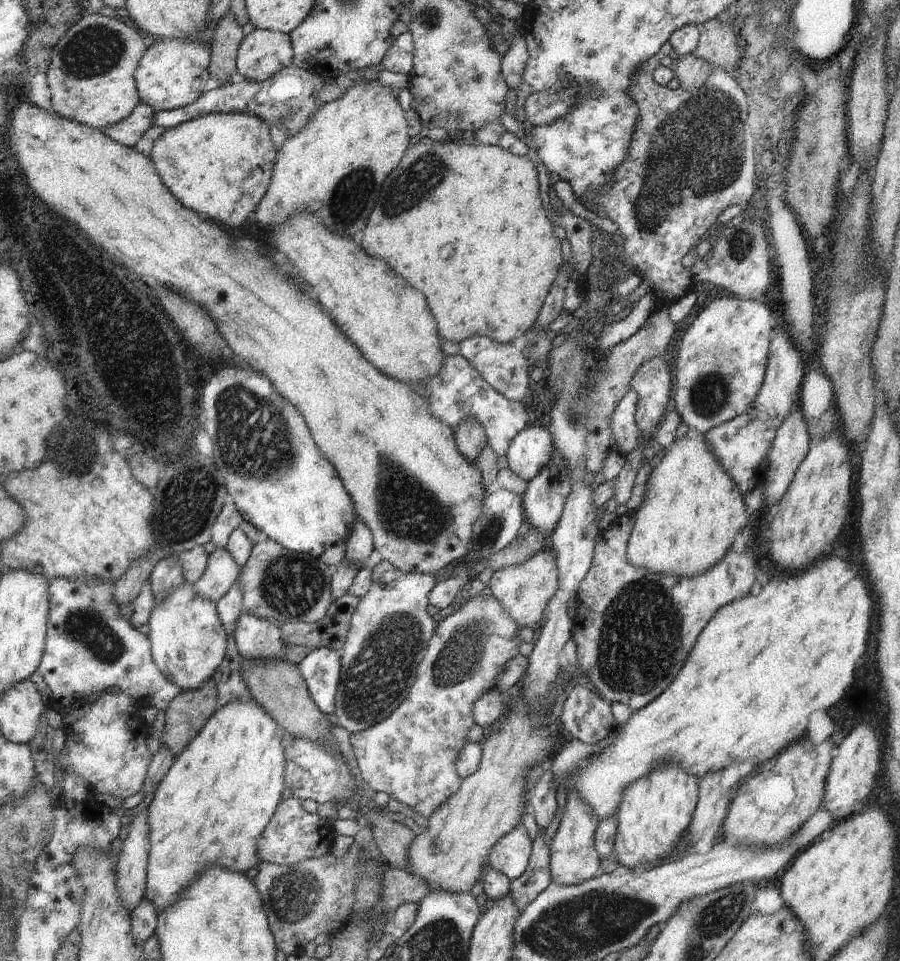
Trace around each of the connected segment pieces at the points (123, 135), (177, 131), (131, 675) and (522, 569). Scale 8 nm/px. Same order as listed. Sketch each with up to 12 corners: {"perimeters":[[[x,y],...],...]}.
{"perimeters":[[[140,103],[128,118],[100,129],[134,147],[155,124],[155,110]],[[212,113],[149,159],[190,210],[240,228],[268,190],[269,126]],[[55,579],[37,670],[51,707],[181,693],[114,585]],[[549,547],[485,578],[519,624],[537,629],[559,589]]]}

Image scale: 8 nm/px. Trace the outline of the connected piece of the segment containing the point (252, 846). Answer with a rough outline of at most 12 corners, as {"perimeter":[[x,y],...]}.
{"perimeter":[[234,701],[147,809],[157,918],[218,864],[252,874],[286,732]]}

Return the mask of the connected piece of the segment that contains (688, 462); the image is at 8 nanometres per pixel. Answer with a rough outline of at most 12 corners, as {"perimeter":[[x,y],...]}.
{"perimeter":[[692,431],[648,479],[637,569],[691,579],[751,524]]}

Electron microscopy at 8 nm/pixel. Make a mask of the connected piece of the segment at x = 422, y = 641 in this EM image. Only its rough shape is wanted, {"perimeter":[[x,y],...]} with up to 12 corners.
{"perimeter":[[382,560],[351,616],[335,712],[351,735],[408,696],[439,577]]}

